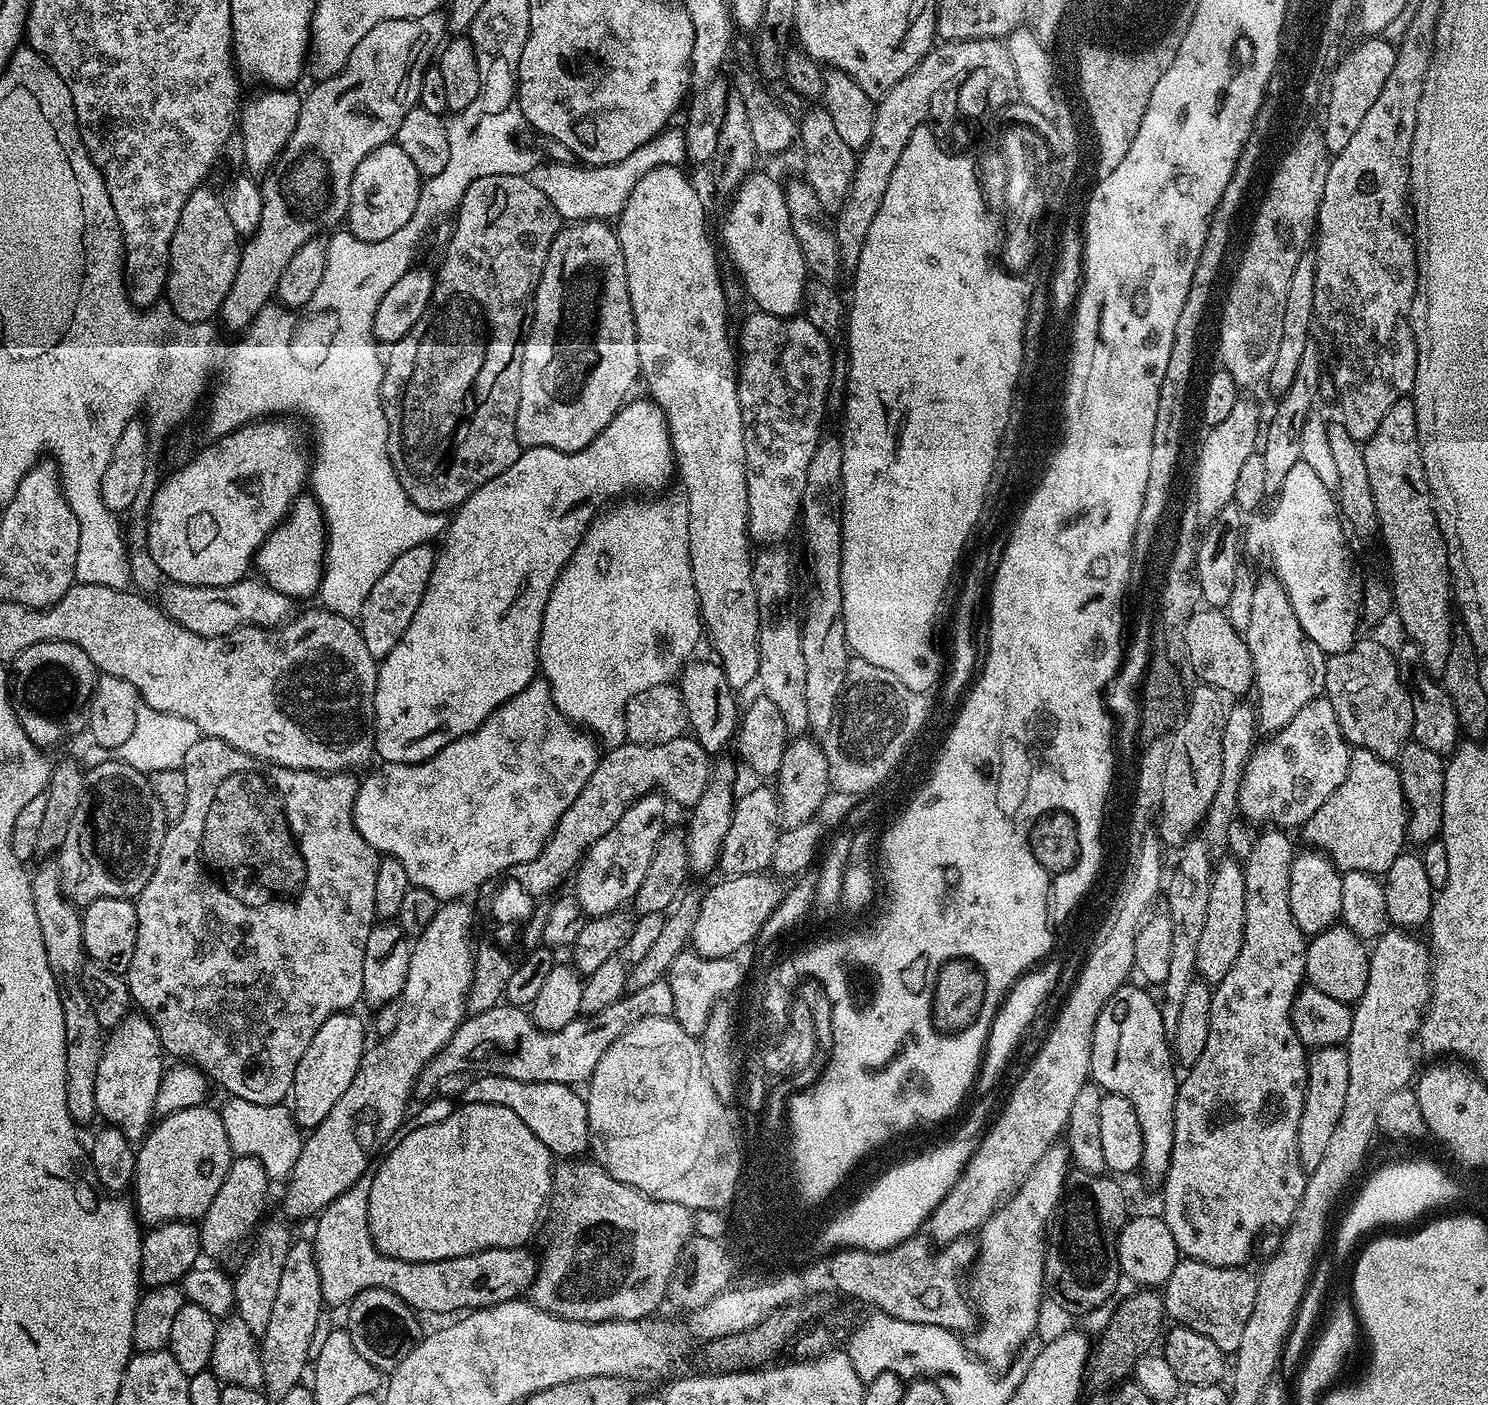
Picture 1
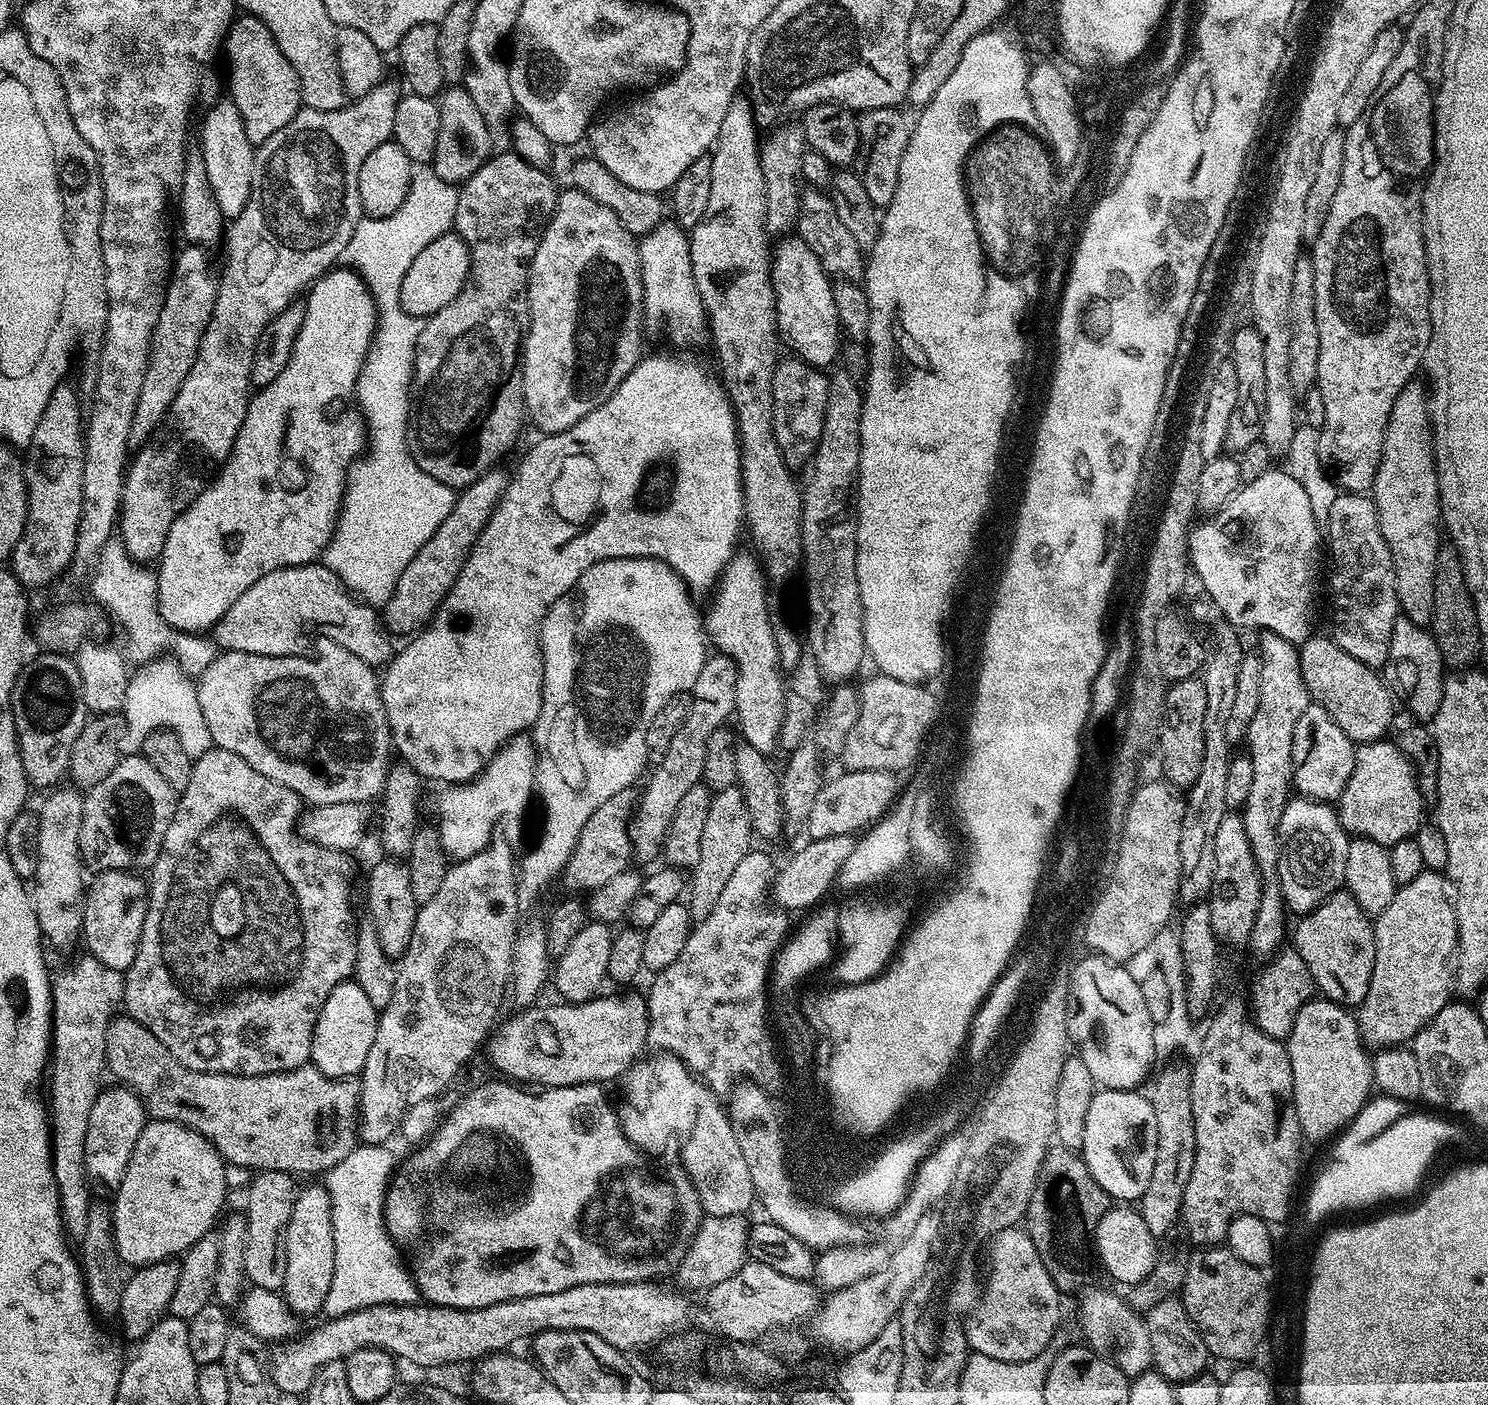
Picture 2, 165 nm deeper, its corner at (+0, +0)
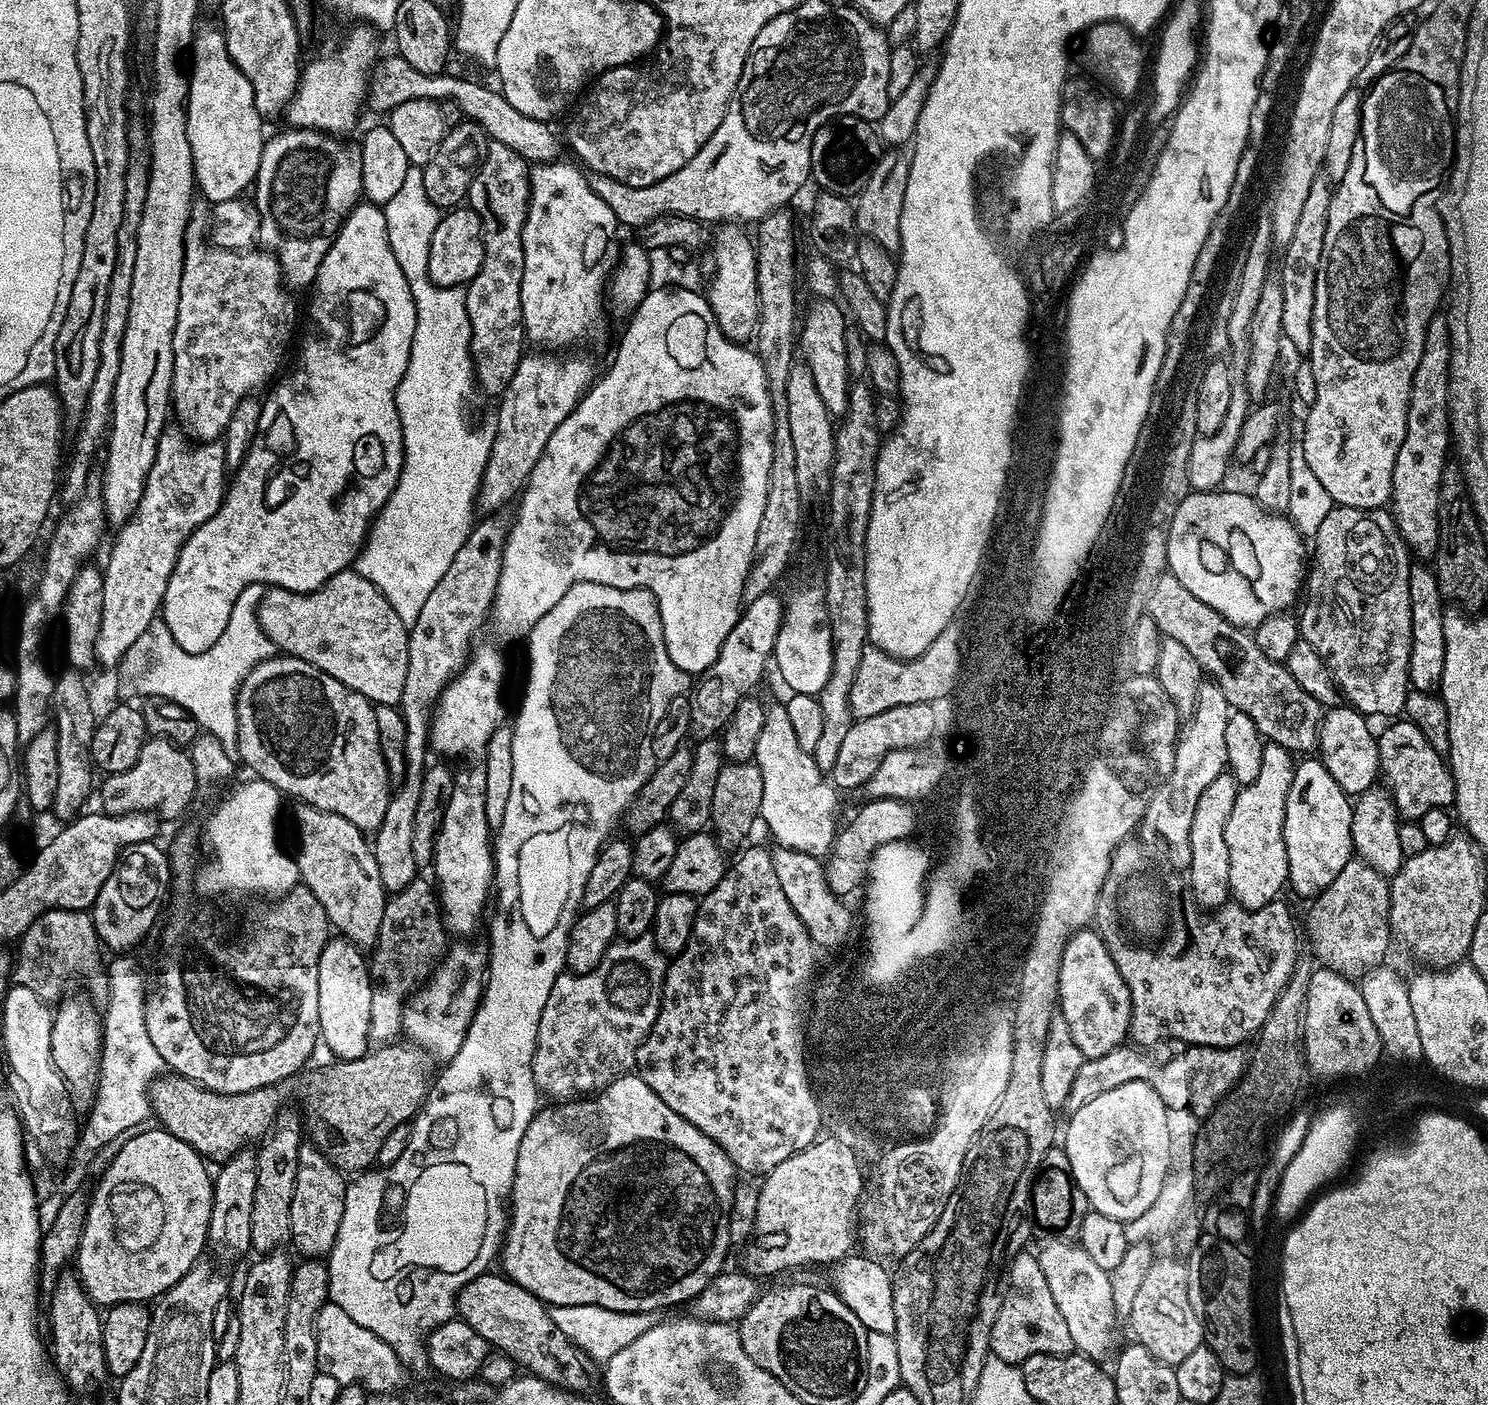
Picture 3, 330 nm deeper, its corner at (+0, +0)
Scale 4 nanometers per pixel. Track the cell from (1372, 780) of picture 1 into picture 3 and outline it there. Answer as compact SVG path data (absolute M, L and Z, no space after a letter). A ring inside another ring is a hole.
M1406 718L1397 719L1384 733L1379 733L1380 771L1383 783L1392 794L1397 813L1405 821L1416 822L1426 810L1448 808L1456 799L1456 783L1445 757Z

